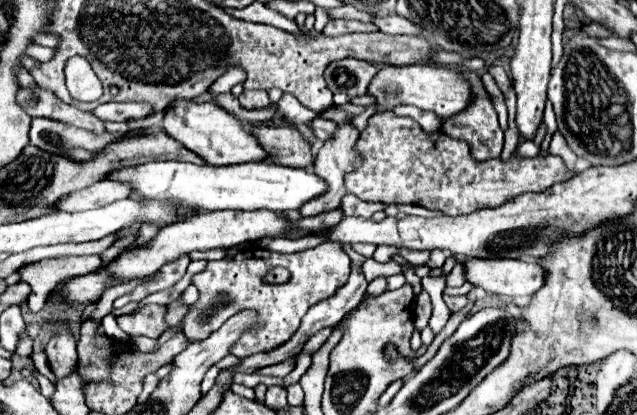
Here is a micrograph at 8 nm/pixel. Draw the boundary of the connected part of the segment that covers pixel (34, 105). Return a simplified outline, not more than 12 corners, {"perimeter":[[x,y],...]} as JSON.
{"perimeter":[[18,88],[16,102],[28,116],[44,116],[104,132],[92,112],[82,112],[50,90]]}

